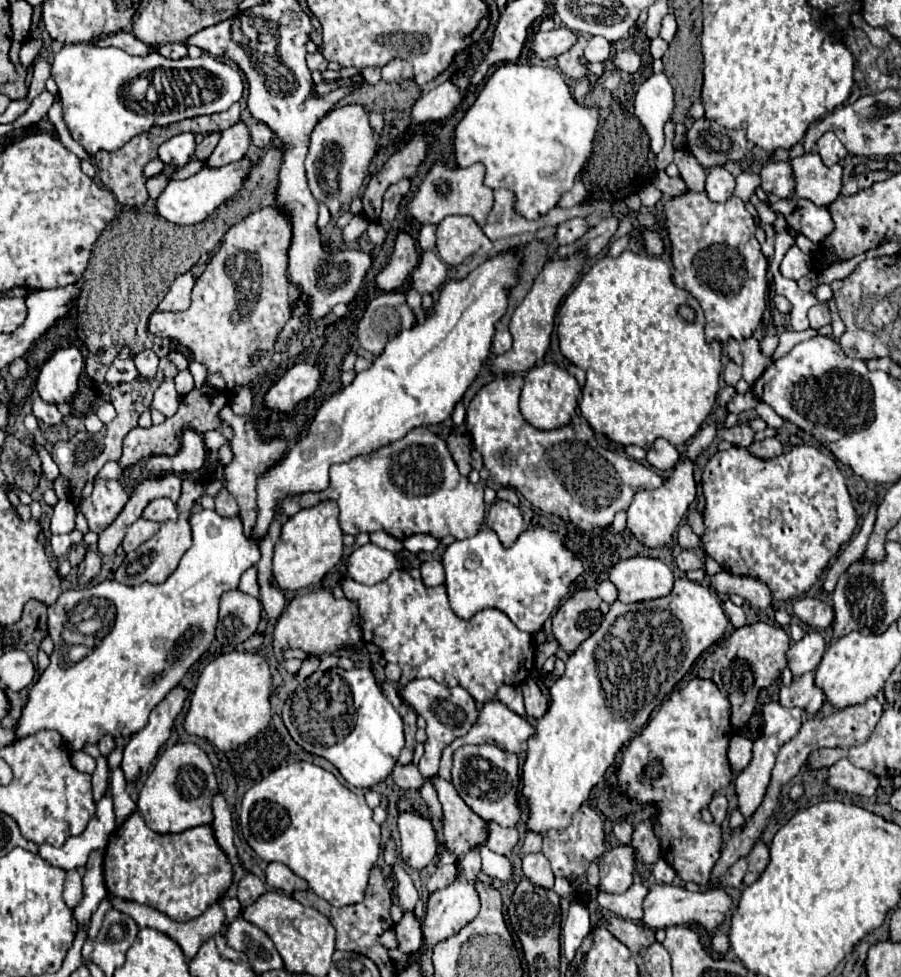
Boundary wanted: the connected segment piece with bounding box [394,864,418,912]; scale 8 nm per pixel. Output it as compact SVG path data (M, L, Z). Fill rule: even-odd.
M396 864L394 866L394 876L396 876L396 882L398 882L398 904L402 908L402 912L410 912L412 906L416 904L418 900L418 894L416 894L416 888L410 880L410 876Z

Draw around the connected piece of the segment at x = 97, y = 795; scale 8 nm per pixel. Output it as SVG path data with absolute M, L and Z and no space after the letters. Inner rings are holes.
M100 756L96 760L96 770L92 774L92 788L94 788L94 800L98 802L104 794L106 794L106 788L108 788L108 758L106 756Z

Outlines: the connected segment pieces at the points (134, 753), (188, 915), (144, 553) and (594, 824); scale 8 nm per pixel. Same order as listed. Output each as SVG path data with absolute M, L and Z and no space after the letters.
M184 686L172 688L166 694L166 698L152 710L150 722L140 732L130 736L122 760L122 770L128 782L136 780L142 772L148 770L160 746L170 738L170 728L174 724L174 718L180 714L184 706L186 694L188 692Z
M134 812L118 830L110 834L106 852L104 852L104 880L110 894L150 906L176 922L190 922L202 916L202 912L206 912L210 904L218 902L224 896L224 892L230 888L232 874L234 874L232 864L228 858L224 858L224 852L214 838L212 826L204 824L180 834L162 836L162 834L152 832L144 824L140 812Z
M184 478L182 480L182 494L180 500L176 502L176 510L178 510L178 520L166 520L160 524L160 530L146 540L144 544L140 544L134 552L126 554L122 566L116 570L114 578L122 584L134 586L134 584L142 584L142 582L154 582L160 584L162 580L166 580L170 576L170 572L174 572L174 568L178 566L182 554L190 548L190 540L192 540L192 532L190 532L190 514L192 508L196 506L196 502L200 500L200 496L204 494L204 486L194 480L194 478Z
M582 806L580 810L576 810L568 828L550 830L544 836L544 846L542 846L542 854L550 860L554 876L562 876L562 878L568 878L568 880L580 878L588 870L590 862L598 860L604 850L606 850L604 824L602 824L600 814L596 810L592 810L590 806Z

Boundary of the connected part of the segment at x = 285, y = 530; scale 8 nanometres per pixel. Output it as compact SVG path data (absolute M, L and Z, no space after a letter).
M322 502L314 508L300 510L282 524L282 534L274 548L274 580L280 590L300 590L318 584L324 574L342 558L342 530L334 502Z

